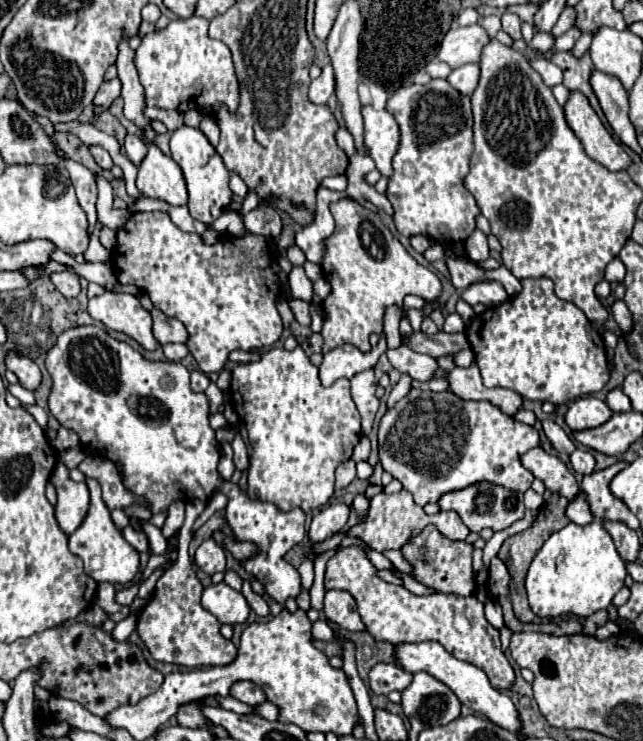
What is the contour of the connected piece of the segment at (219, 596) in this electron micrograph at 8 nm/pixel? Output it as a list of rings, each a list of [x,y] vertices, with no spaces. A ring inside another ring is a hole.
[[[223,572],[211,577],[213,584],[204,590],[202,606],[210,614],[214,614],[220,620],[220,624],[244,624],[248,620],[250,606],[246,598],[238,590],[224,584],[223,579]]]

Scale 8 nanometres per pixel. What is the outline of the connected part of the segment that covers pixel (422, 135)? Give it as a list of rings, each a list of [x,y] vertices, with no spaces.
[[[444,78],[430,80],[430,86],[422,84],[402,84],[386,102],[386,110],[398,120],[400,126],[400,146],[392,160],[394,172],[388,178],[386,196],[394,208],[394,226],[396,230],[410,238],[414,234],[428,234],[444,246],[464,244],[466,238],[476,228],[476,214],[480,212],[474,196],[464,188],[462,180],[468,174],[468,160],[474,150],[472,144],[472,108],[470,98],[462,96],[456,88]]]

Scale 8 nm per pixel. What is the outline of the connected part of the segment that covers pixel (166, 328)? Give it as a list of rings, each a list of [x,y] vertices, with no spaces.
[[[154,308],[152,310],[152,320],[154,320],[154,338],[164,346],[168,342],[186,342],[188,340],[188,332],[184,328],[184,324],[176,318],[166,316],[162,310]]]

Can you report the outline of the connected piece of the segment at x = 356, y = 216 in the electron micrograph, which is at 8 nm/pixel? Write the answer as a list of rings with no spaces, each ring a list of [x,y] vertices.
[[[342,198],[330,204],[336,220],[334,234],[324,240],[322,274],[330,282],[332,292],[324,300],[324,348],[328,352],[340,344],[354,344],[360,350],[370,350],[368,336],[382,332],[384,308],[400,304],[406,294],[418,294],[426,302],[440,296],[442,284],[426,266],[418,264],[400,240],[382,224],[376,212],[360,206],[356,200]]]

